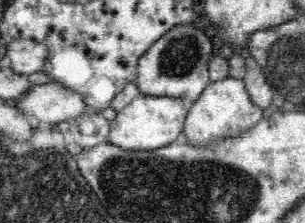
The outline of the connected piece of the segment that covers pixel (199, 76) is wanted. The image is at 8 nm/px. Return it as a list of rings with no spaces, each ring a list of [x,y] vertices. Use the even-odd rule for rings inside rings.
[[[192,26],[174,27],[159,38],[137,66],[137,78],[141,96],[180,98],[186,104],[195,101],[210,82],[208,62],[213,58],[211,37]]]

